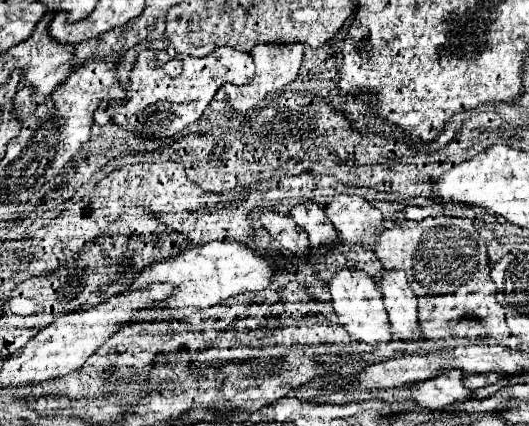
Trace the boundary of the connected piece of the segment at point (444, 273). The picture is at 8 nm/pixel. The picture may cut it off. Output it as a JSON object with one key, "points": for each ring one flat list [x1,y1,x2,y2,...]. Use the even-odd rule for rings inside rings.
{"points":[[440,216,440,218,424,218,420,222,412,222,412,220,398,222,392,228,386,228,378,236,374,252,384,268,406,272,410,288,414,290,414,294,418,298,418,318,422,324,428,324,428,326,424,326,426,338,430,338,434,342,442,342,440,332,448,332,448,328,452,324,456,324,460,318,468,316,468,318,478,320,482,326,486,326,490,330,488,338,480,338,476,342,506,344,510,332,508,332,508,326,504,320,504,308,496,300,496,286,494,286,492,278,488,276,490,274,490,260,486,254,486,244,484,244,482,236,474,230,474,224,470,220],[436,288,454,288,454,294,436,294]]}

